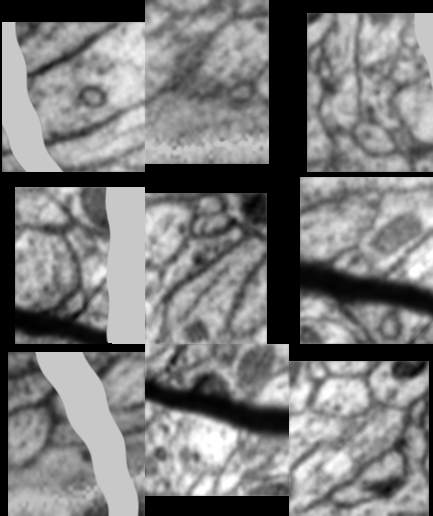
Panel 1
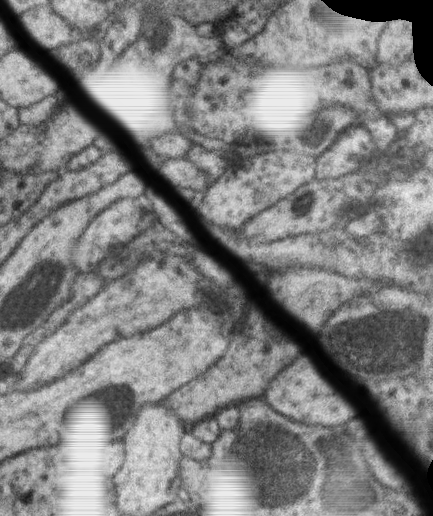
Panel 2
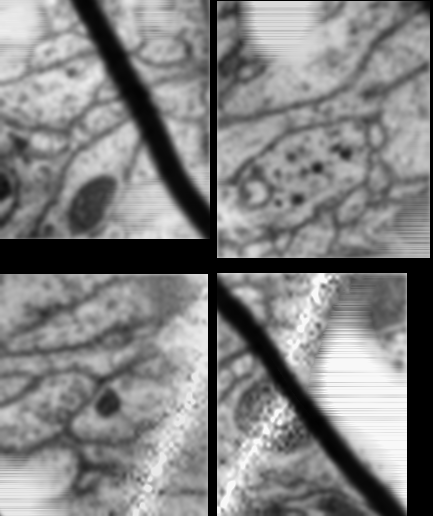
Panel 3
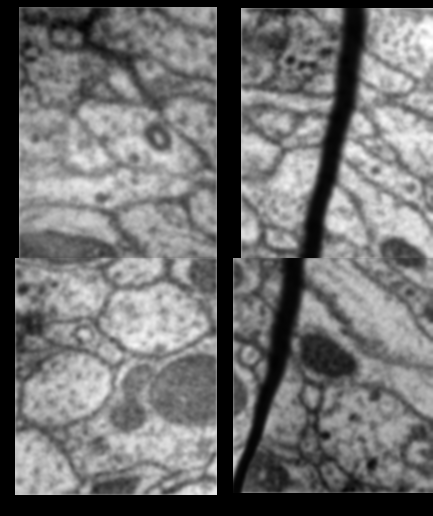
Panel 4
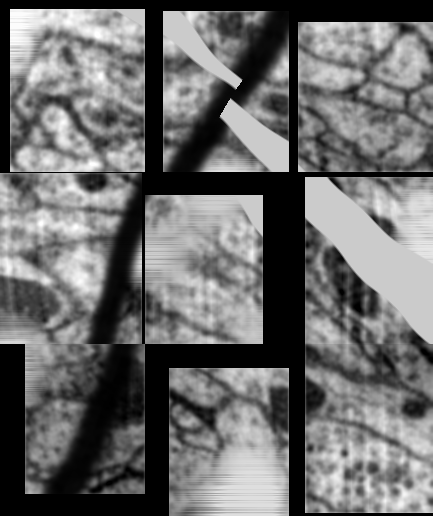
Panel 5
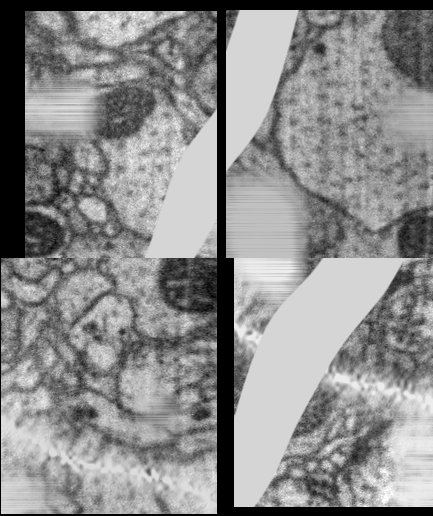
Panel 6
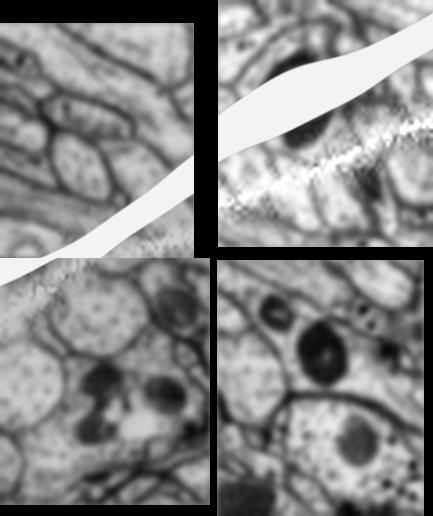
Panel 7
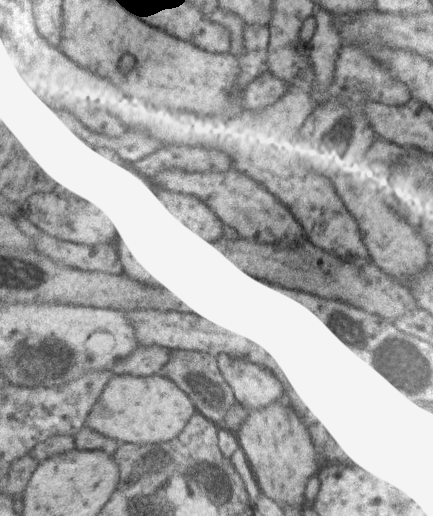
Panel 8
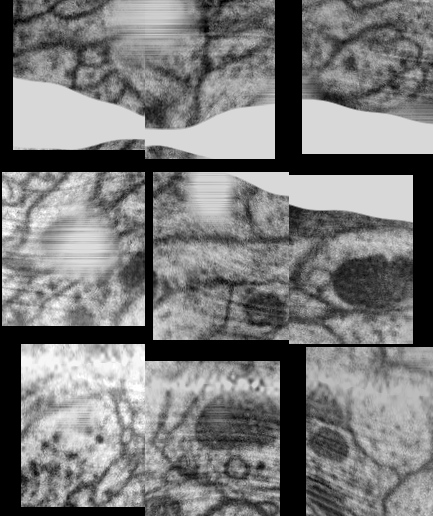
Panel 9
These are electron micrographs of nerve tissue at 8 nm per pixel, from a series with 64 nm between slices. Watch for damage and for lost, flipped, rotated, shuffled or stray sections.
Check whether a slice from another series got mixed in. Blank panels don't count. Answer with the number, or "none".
6

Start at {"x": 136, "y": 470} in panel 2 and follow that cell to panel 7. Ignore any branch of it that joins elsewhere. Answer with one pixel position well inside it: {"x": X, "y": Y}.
{"x": 245, "y": 373}

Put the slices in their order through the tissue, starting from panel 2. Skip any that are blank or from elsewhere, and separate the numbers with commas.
2, 5, 4, 3, 9, 1, 8, 7

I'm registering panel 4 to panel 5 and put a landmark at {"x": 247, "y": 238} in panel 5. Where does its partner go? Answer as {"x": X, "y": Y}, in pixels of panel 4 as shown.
{"x": 350, "y": 212}

